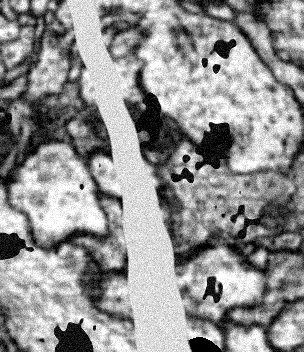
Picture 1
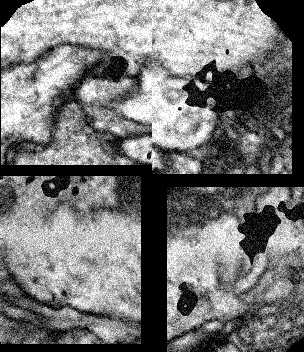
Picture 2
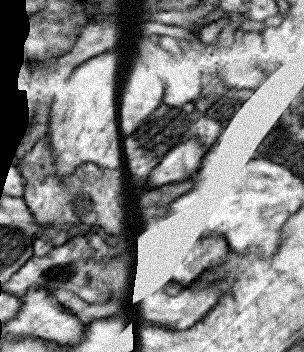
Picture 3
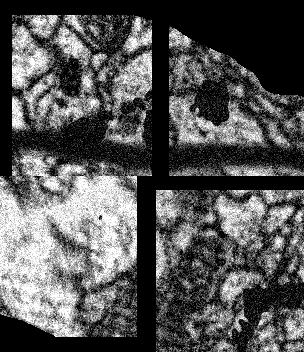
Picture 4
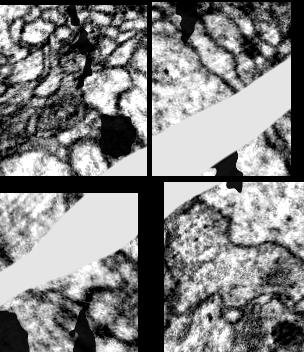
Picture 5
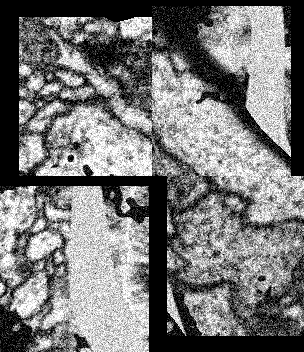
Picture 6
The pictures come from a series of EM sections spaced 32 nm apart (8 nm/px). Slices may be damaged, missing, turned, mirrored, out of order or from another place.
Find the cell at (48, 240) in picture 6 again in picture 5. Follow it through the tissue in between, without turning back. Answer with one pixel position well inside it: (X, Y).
(36, 33)

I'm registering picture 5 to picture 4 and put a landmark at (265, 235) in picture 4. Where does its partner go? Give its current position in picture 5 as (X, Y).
(96, 65)

